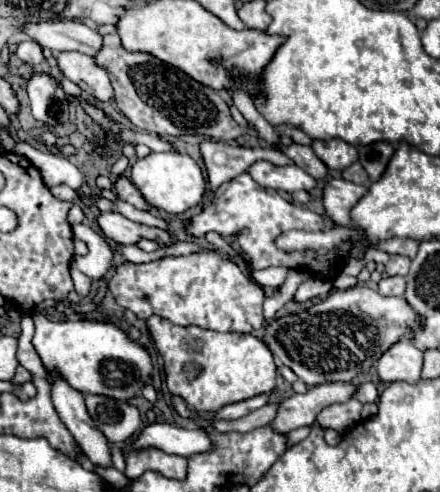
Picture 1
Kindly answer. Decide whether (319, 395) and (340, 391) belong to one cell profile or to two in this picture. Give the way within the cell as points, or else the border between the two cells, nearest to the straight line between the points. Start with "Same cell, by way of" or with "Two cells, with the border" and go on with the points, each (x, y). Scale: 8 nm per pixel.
Same cell, by way of (329, 390)

